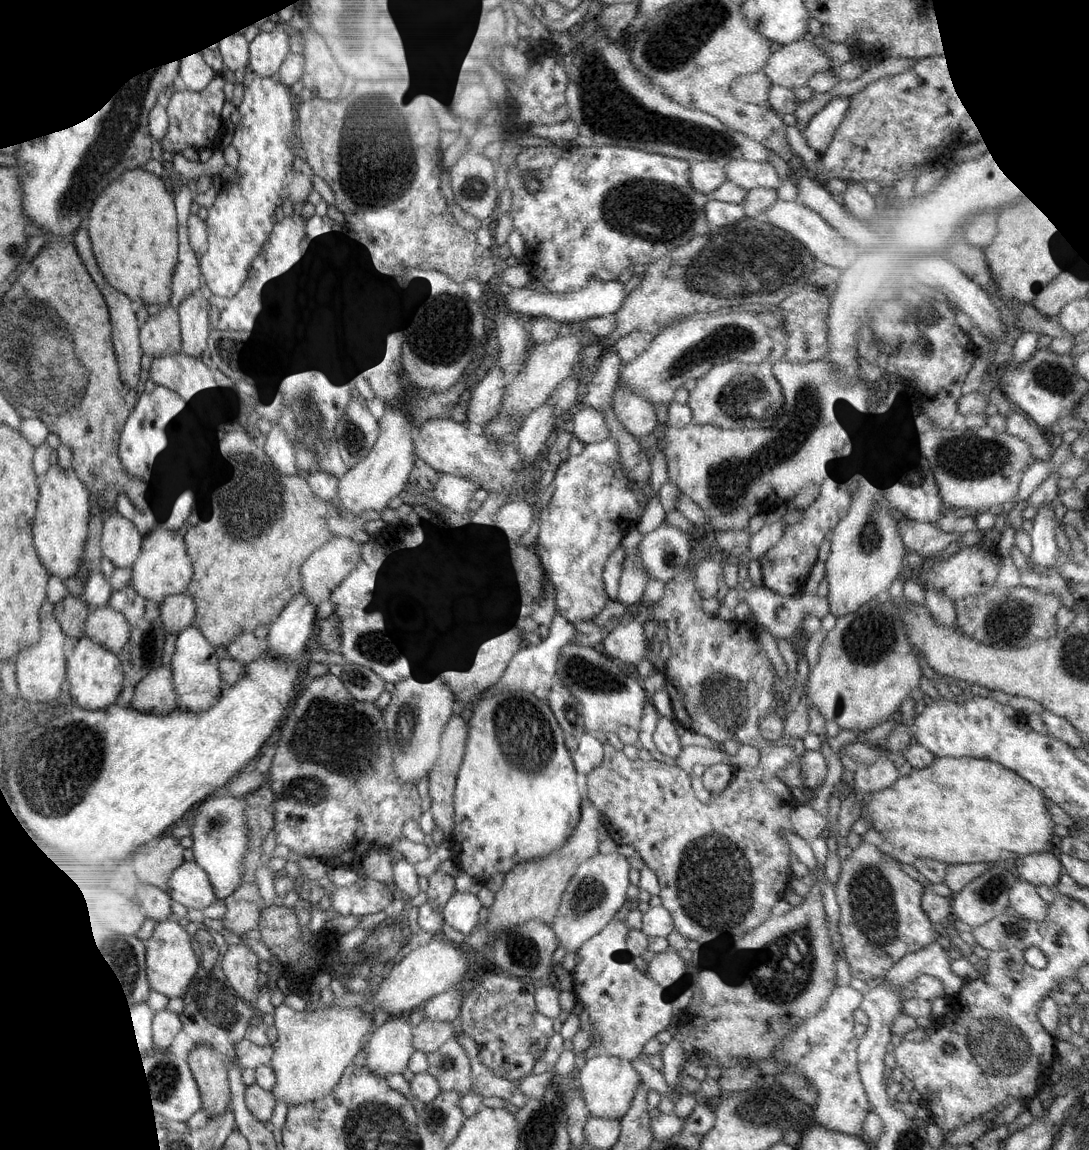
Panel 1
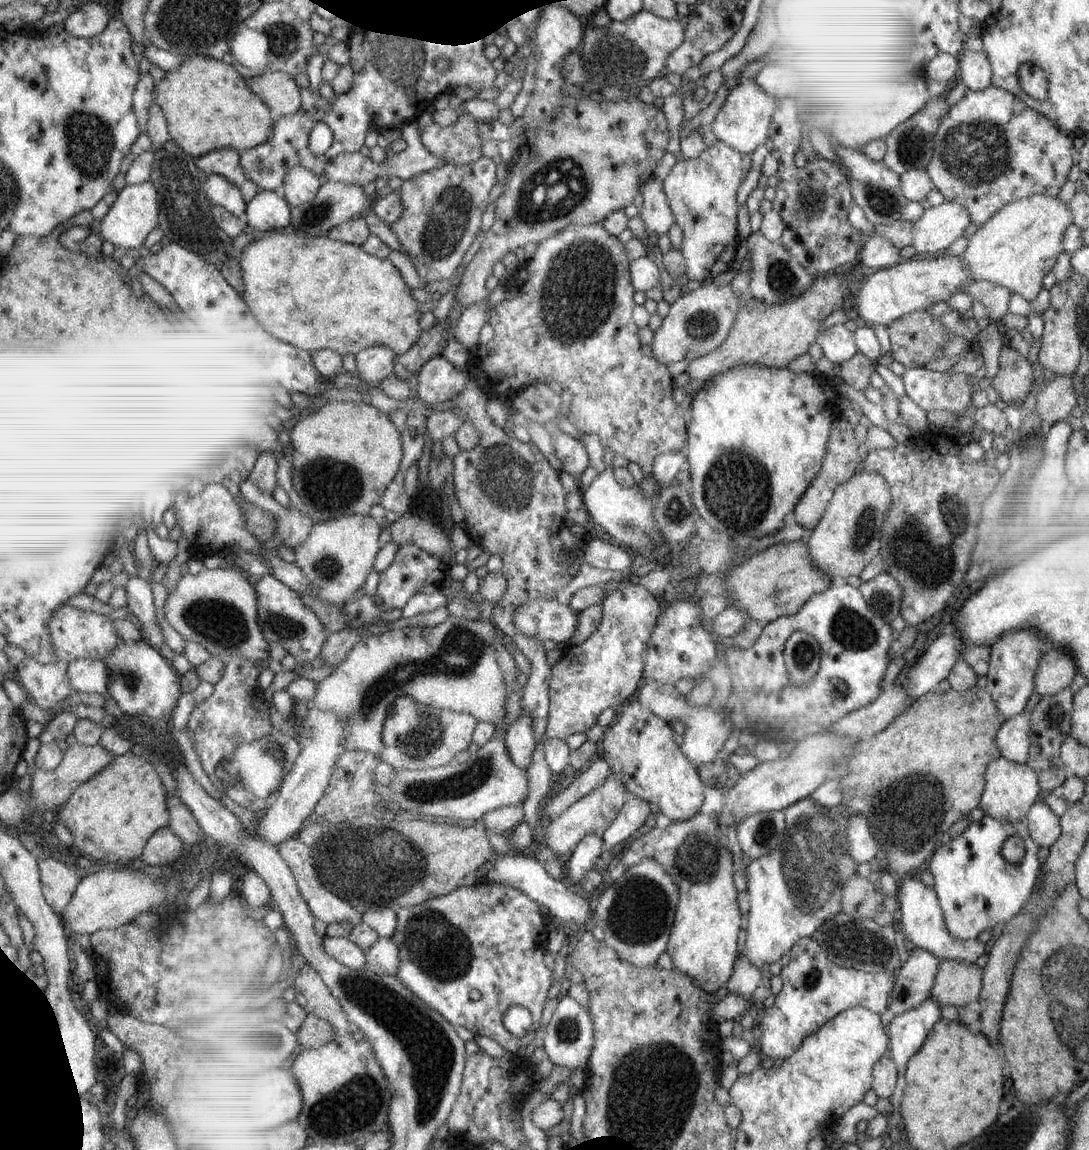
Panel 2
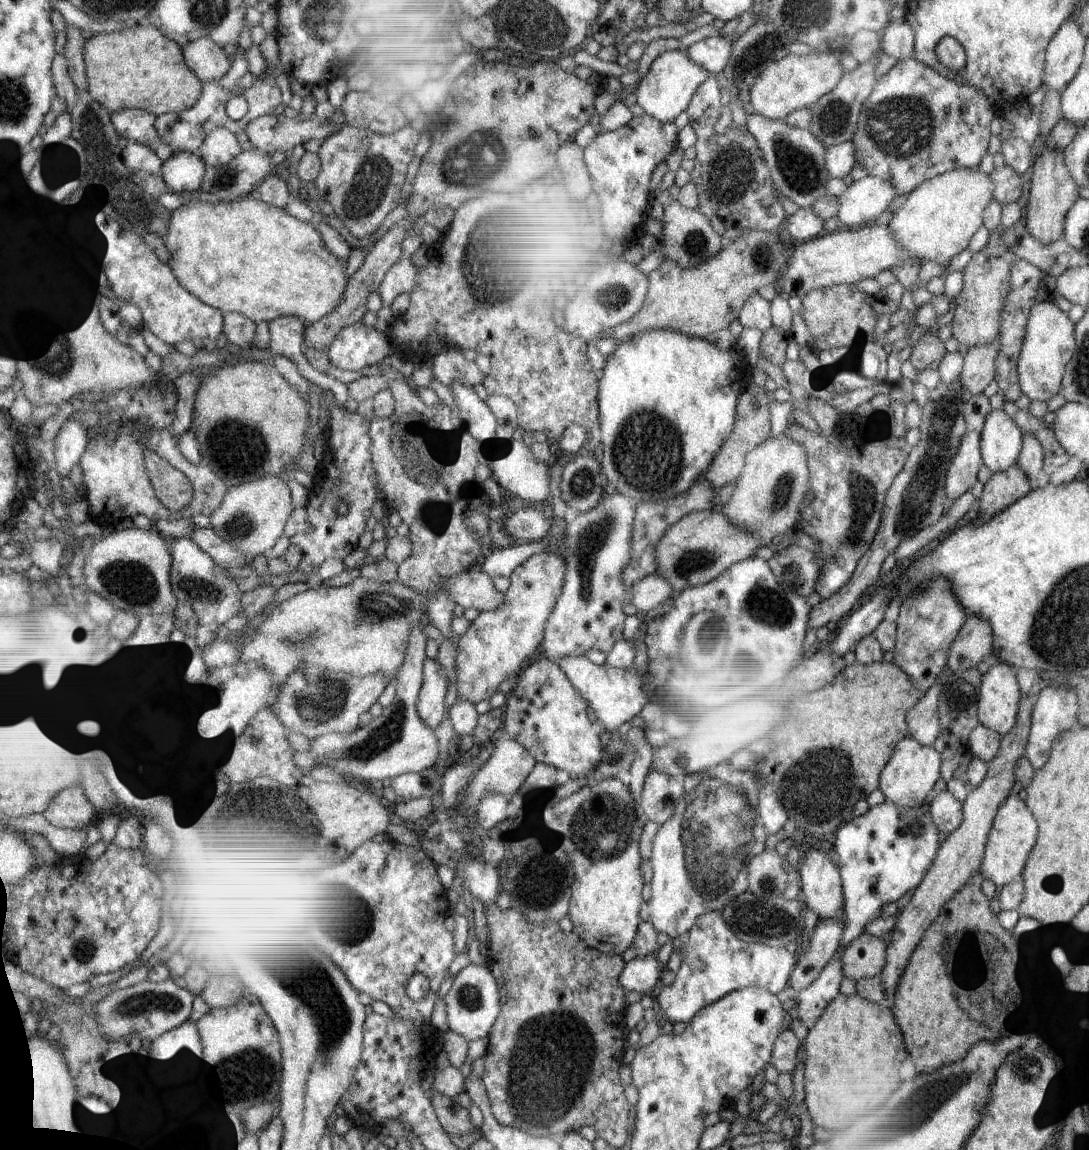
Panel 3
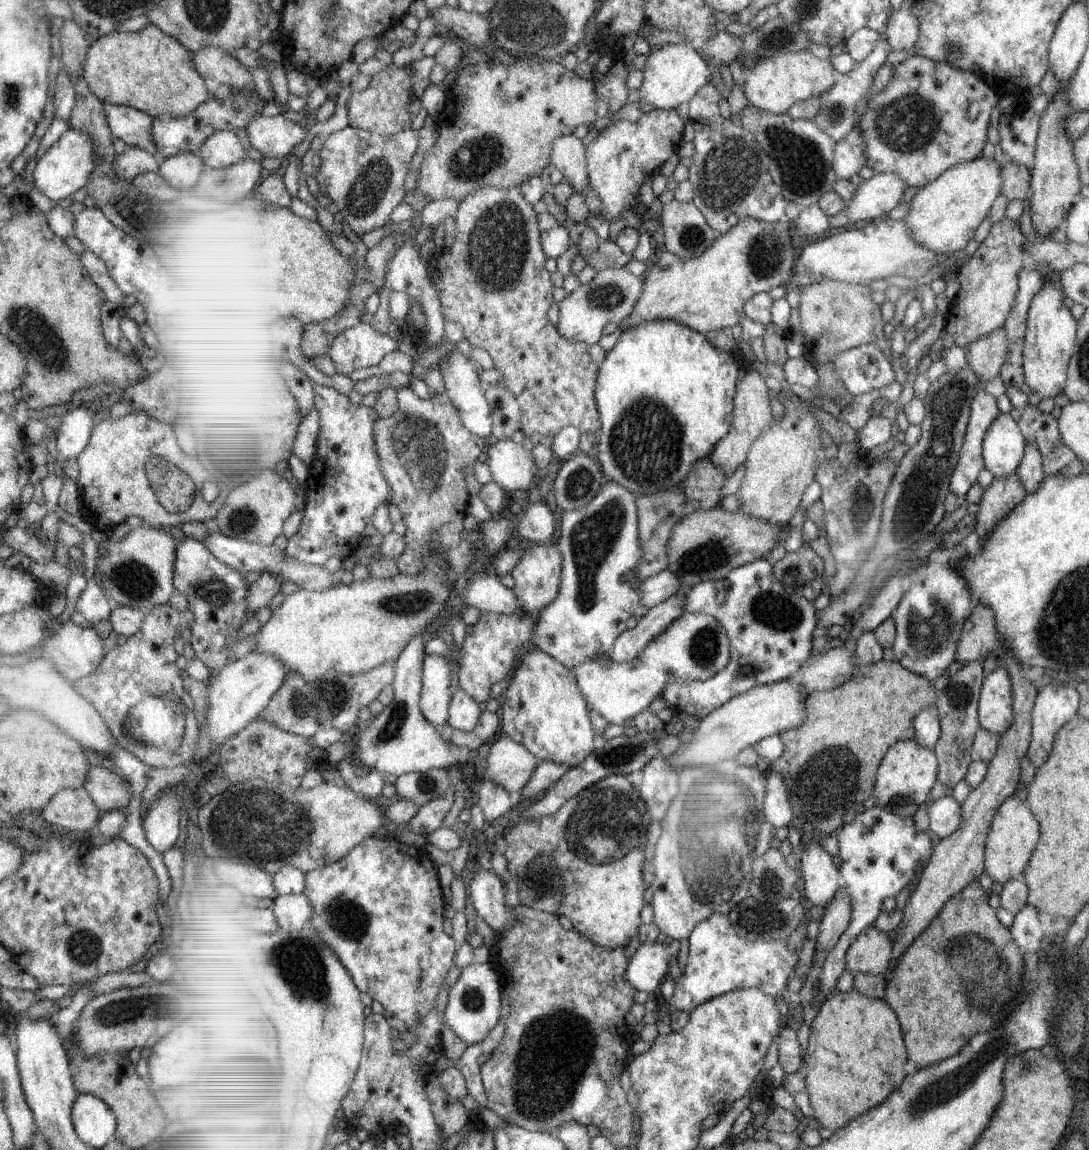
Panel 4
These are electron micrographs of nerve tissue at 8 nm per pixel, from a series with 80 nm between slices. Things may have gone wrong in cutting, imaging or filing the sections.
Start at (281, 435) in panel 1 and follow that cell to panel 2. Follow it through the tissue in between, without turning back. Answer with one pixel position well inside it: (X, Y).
(862, 844)

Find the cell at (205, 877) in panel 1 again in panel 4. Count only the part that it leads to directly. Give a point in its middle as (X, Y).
(1003, 447)

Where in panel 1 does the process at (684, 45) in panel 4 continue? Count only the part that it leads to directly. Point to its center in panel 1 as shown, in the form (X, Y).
(608, 1084)

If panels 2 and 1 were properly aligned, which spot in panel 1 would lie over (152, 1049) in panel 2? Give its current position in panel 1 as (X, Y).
(926, 34)

